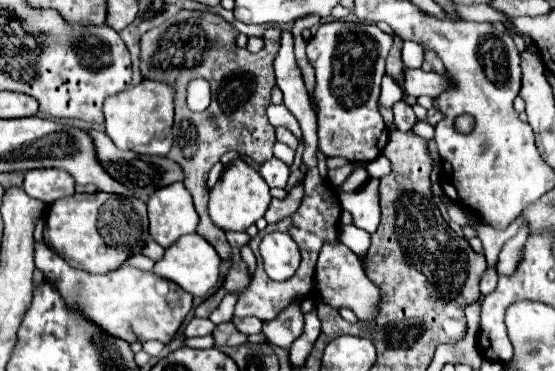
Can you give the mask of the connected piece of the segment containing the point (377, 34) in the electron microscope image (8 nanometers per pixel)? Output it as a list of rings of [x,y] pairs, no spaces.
[[[367,22],[321,24],[307,42],[307,60],[315,68],[313,102],[317,106],[319,152],[337,154],[349,162],[373,162],[383,154],[389,130],[377,110],[385,58],[391,34]]]

